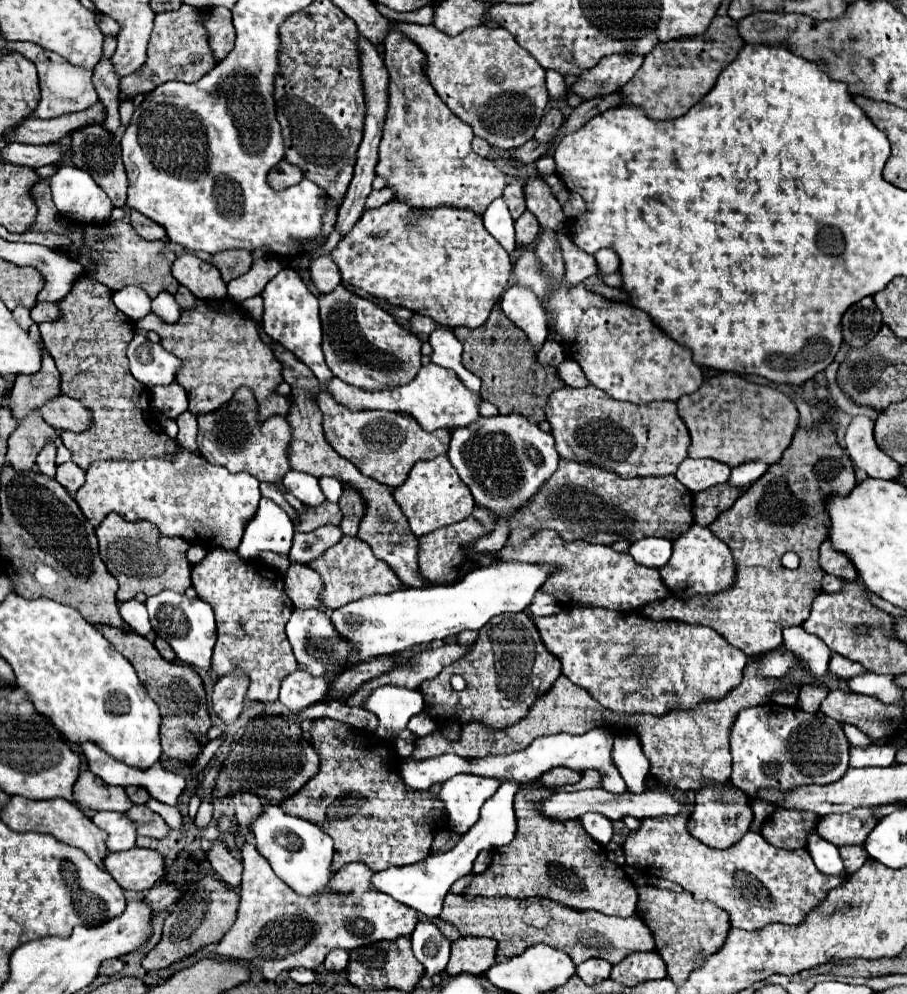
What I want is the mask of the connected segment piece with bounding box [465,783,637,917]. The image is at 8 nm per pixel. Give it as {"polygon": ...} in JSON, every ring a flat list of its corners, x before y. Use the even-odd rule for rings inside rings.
{"polygon":[[527,783,515,795,517,817,515,839,495,851,495,867,489,867,481,875,475,875,465,895,487,895,487,897,549,897,565,903,573,909,595,909,605,915,631,917,637,905,637,891,629,875,607,857,607,847,591,839,591,835,579,825,579,821,551,821,537,811,537,803,549,797,553,791]]}

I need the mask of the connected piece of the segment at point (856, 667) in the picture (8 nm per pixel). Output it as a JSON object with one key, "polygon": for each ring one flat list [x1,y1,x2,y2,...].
{"polygon":[[833,655,831,661,829,661,829,671,835,673,837,677,857,677,857,675,863,675,867,673,867,669,861,665,861,663,855,663,843,655]]}

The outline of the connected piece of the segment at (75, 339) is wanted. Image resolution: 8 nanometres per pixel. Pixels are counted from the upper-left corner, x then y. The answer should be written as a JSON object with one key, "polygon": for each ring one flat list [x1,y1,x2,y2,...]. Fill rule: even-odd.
{"polygon":[[81,277,57,305,61,309,59,319,39,323,43,347,55,359,61,373,61,393,81,401,91,411,91,427,83,433,59,431,59,439,71,451,71,461,87,469,97,459,171,455,175,441,167,437,151,413,149,389,139,385,127,369,125,349,135,331,131,329,133,321,113,305,111,289]]}

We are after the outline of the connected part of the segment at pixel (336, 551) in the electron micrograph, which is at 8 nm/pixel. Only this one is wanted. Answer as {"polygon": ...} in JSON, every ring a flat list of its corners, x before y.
{"polygon":[[343,537,337,545,327,549,323,553,323,557,317,557,315,561,311,561,309,567,321,575,323,591,321,591,319,599,331,611,347,605,349,601,355,601,355,599,367,597,367,595,375,595,375,593,391,593,391,591,403,587,403,583,399,581,399,577,395,577,391,567,387,563,379,561,371,553,371,547,363,541,359,541,357,537]]}

